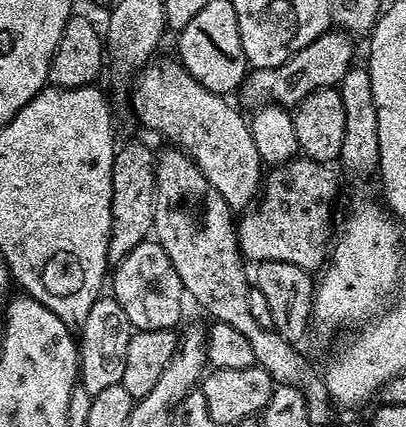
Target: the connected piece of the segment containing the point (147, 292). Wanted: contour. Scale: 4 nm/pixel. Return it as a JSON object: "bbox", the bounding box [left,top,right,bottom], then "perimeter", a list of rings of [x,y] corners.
{"bbox":[112,241,184,331],"perimeter":[[[157,241],[136,245],[136,249],[132,249],[132,253],[128,253],[128,257],[124,257],[124,261],[113,268],[112,283],[113,279],[112,298],[120,305],[120,309],[124,309],[131,328],[147,331],[179,326],[178,318],[182,315],[184,300],[182,282],[172,261],[168,261],[168,253],[164,253]]]}

